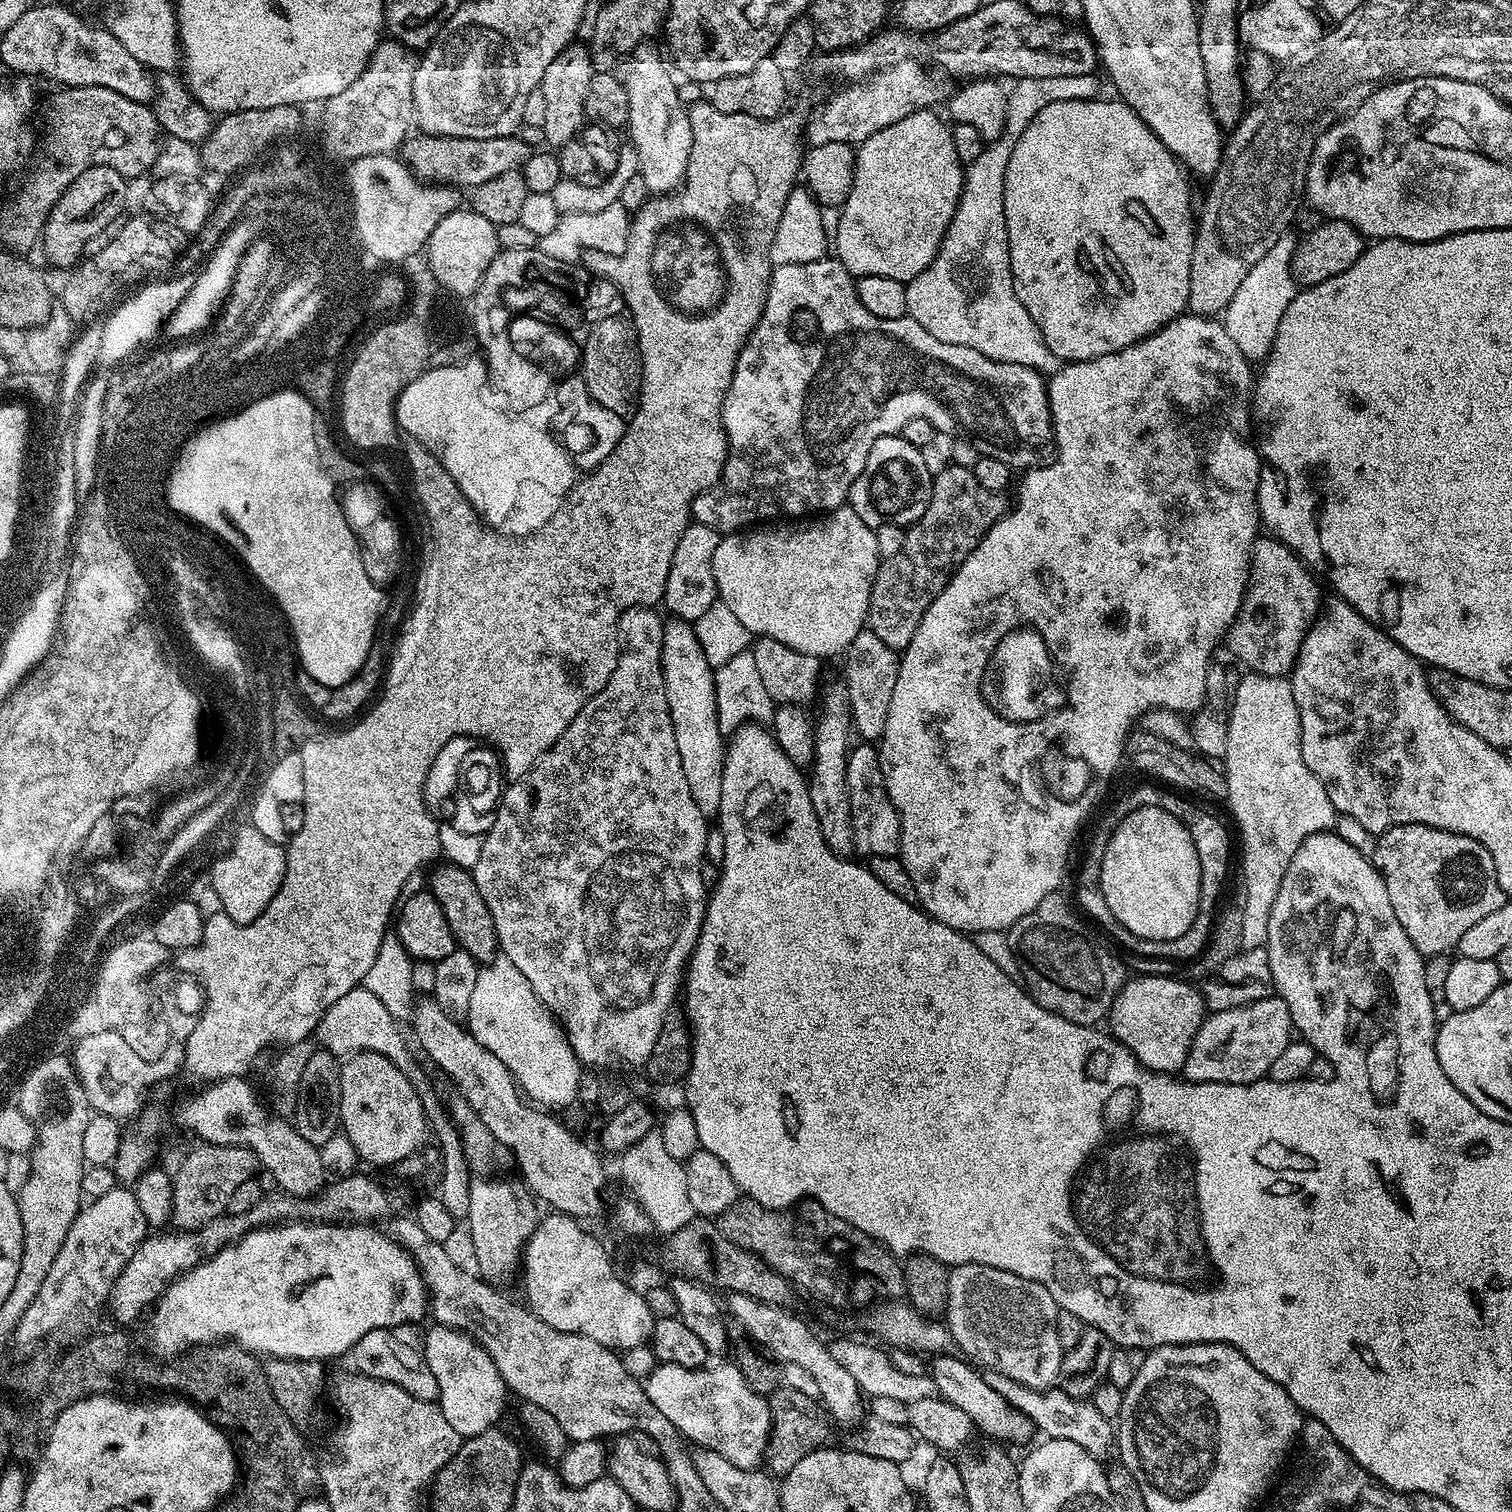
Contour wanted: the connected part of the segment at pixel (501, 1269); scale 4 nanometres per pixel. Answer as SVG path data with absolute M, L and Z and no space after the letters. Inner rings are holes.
M473 1177L470 1186L470 1206L466 1219L468 1232L472 1235L472 1248L476 1251L476 1264L479 1275L488 1283L497 1286L503 1285L503 1280L508 1280L512 1276L512 1271L517 1271L524 1255L524 1246L528 1239L534 1234L536 1227L540 1225L542 1212L539 1212L538 1201L528 1190L528 1185L519 1179L513 1180L482 1180L483 1177Z

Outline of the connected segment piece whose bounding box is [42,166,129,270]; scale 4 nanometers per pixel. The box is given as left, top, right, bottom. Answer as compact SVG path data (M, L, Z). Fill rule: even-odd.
M94 166L80 175L72 186L64 191L64 196L56 203L56 208L44 223L42 249L48 255L48 260L58 267L68 270L81 259L86 242L94 238L110 222L121 219L120 211L128 200L129 181L118 170L110 170L110 166ZM77 232L77 236L72 236ZM64 248L68 248L64 252Z

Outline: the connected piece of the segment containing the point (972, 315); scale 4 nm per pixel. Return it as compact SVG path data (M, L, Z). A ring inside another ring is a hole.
M1073 74L1062 78L1022 78L1011 85L1013 88L1008 92L1004 133L991 141L990 146L985 147L984 152L978 154L978 158L974 158L974 162L965 167L960 201L934 262L930 262L930 266L922 270L918 278L907 281L908 315L914 322L918 322L918 326L922 326L922 330L930 330L930 334L934 334L938 342L950 342L950 346L970 346L978 350L978 354L986 354L986 358L994 358L998 362L1014 362L1018 366L1030 366L1041 374L1057 372L1062 366L1058 354L1054 354L1054 350L1046 346L1034 318L1026 314L1026 306L1018 302L1018 294L1014 290L1004 213L1006 166L1010 166L1010 154L1018 138L1045 106L1059 100L1097 99L1101 95L1098 77L1096 74Z

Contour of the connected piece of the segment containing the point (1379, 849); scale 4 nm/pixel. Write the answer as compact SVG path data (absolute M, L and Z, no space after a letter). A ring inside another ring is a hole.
M1421 824L1394 826L1376 841L1370 857L1386 882L1390 906L1421 956L1443 956L1474 926L1506 902L1490 850L1474 838Z

